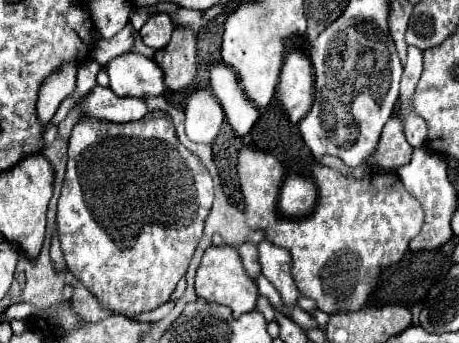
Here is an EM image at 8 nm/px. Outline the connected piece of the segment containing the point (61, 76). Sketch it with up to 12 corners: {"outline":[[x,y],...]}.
{"outline":[[63,65],[39,91],[37,113],[49,123],[75,89],[79,65]]}

